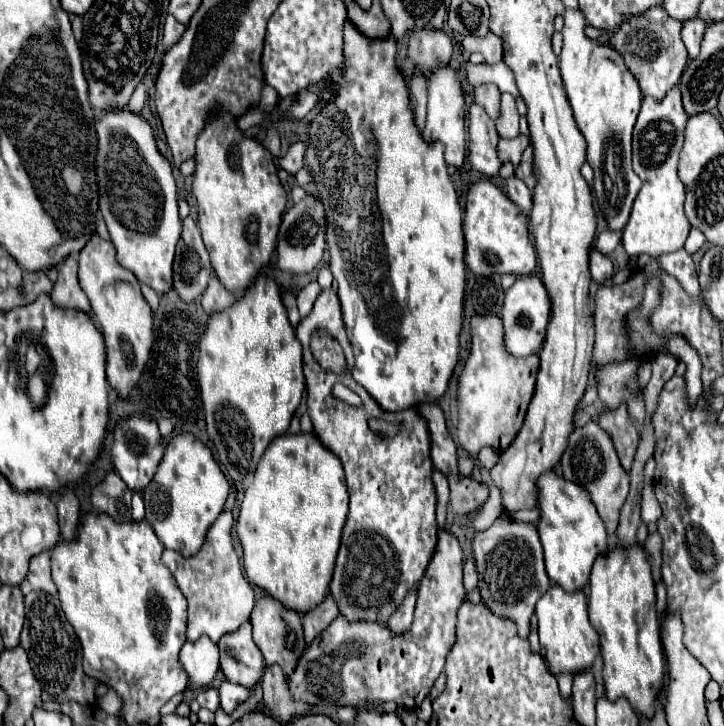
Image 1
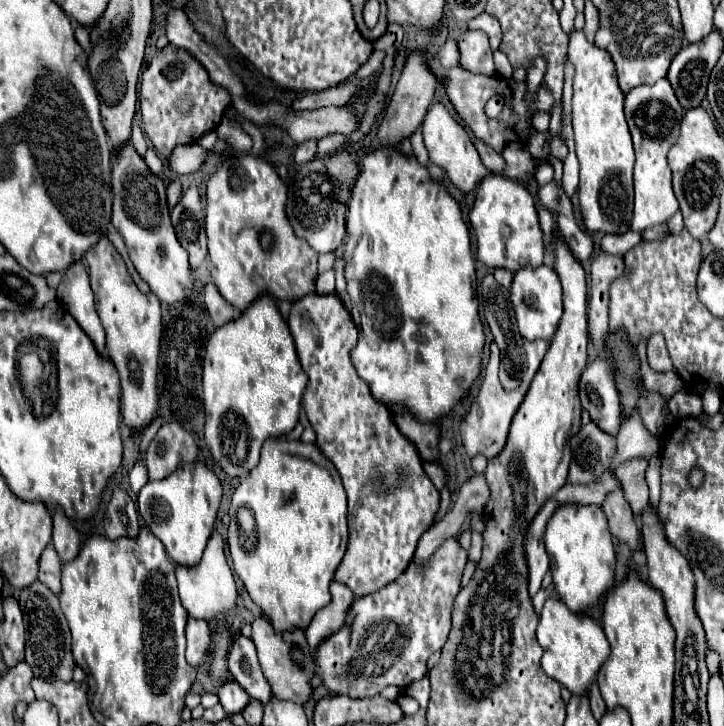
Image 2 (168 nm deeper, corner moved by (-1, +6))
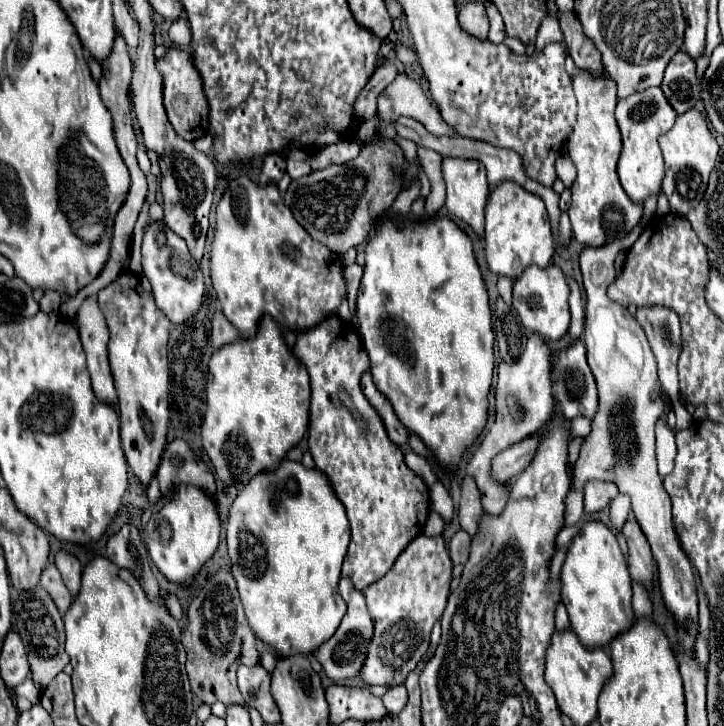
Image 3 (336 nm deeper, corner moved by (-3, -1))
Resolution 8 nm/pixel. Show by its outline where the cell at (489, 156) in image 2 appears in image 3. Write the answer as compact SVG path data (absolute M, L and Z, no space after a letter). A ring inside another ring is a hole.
M399 73L395 81L379 95L377 107L383 135L389 139L395 139L395 119L399 119L401 115L417 119L435 135L455 137L455 131L441 119L435 103L427 97L421 83L413 81L405 73Z

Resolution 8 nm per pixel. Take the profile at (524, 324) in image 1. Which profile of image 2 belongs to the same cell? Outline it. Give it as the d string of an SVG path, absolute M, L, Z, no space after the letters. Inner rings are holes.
M545 264L535 270L529 266L517 270L511 284L511 304L515 310L519 332L525 340L551 340L563 314L563 290L555 270Z

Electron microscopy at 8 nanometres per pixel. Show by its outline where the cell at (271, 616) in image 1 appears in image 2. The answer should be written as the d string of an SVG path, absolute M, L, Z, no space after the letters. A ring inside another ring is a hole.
M259 616L253 620L253 634L251 634L255 646L257 646L257 656L261 670L265 678L269 680L273 694L283 698L283 700L293 700L299 704L305 704L307 698L311 696L309 680L313 676L313 654L307 646L305 634L299 628L293 628L289 632L277 632L273 624L269 624L267 616Z

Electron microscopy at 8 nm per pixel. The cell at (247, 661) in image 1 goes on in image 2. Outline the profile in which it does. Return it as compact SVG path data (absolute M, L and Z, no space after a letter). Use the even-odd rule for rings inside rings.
M237 636L229 648L229 656L227 656L227 664L229 664L229 672L233 674L233 678L243 686L243 690L255 698L261 700L263 704L267 704L271 700L271 688L269 682L265 680L259 662L257 662L257 652L253 648L253 640L251 638L243 638Z

